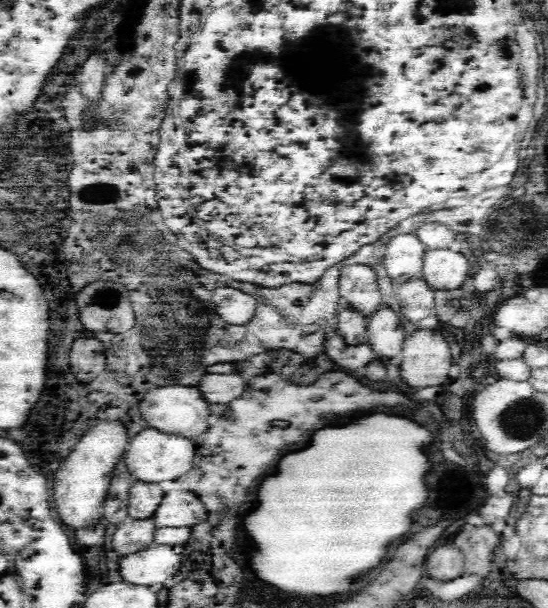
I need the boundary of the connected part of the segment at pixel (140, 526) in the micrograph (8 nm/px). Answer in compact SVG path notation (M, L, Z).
M134 520L118 526L112 546L118 554L128 556L150 548L156 542L156 526L152 520Z

